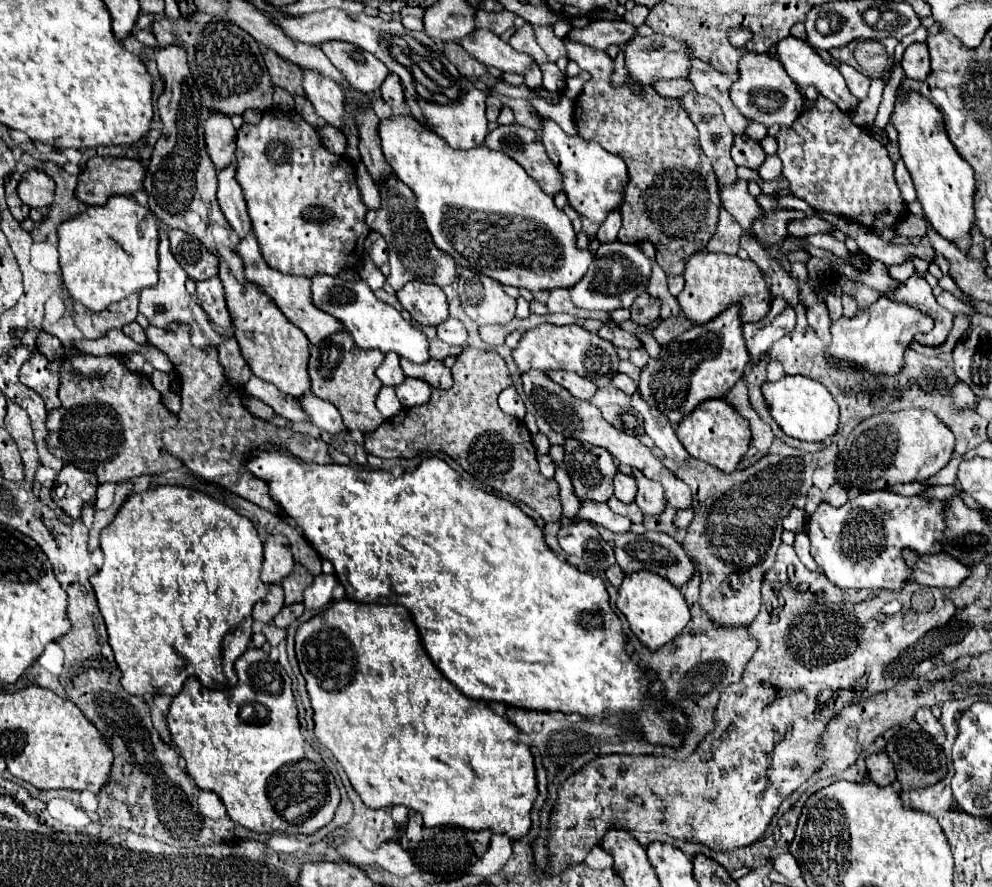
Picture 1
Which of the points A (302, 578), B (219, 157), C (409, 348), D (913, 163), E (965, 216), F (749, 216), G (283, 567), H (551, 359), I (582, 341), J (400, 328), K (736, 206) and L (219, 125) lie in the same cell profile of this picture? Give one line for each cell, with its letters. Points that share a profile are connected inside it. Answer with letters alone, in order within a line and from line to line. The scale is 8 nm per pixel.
A
B L
C J
D E
F K
G
H I

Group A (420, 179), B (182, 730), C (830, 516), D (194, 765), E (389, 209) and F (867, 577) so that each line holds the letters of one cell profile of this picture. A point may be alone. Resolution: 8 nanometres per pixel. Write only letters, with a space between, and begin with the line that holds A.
A
B D
C F
E

